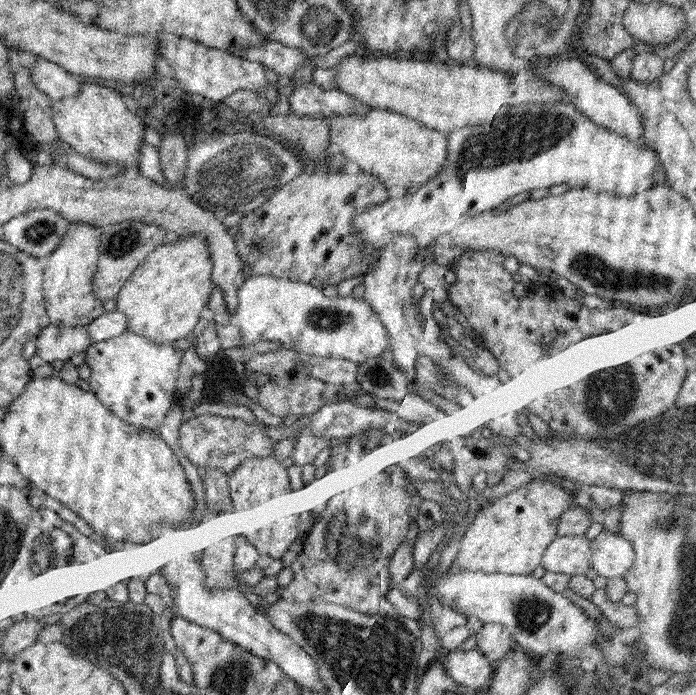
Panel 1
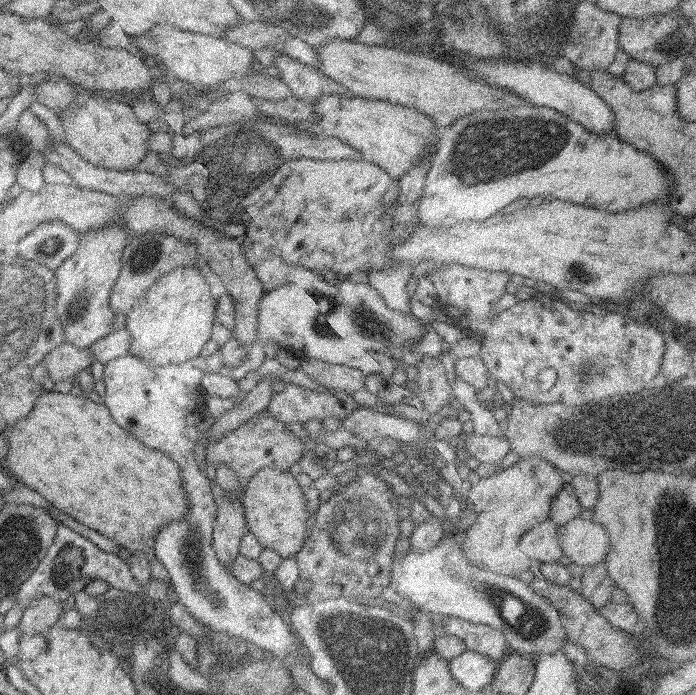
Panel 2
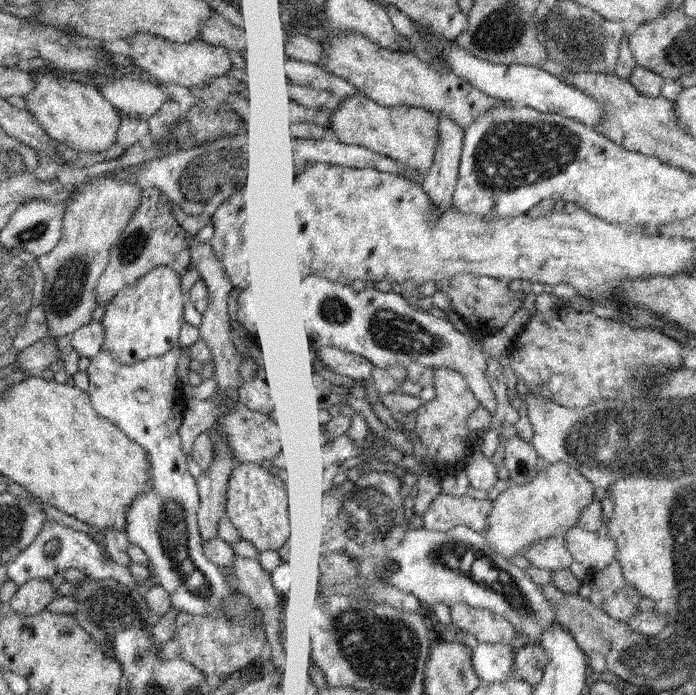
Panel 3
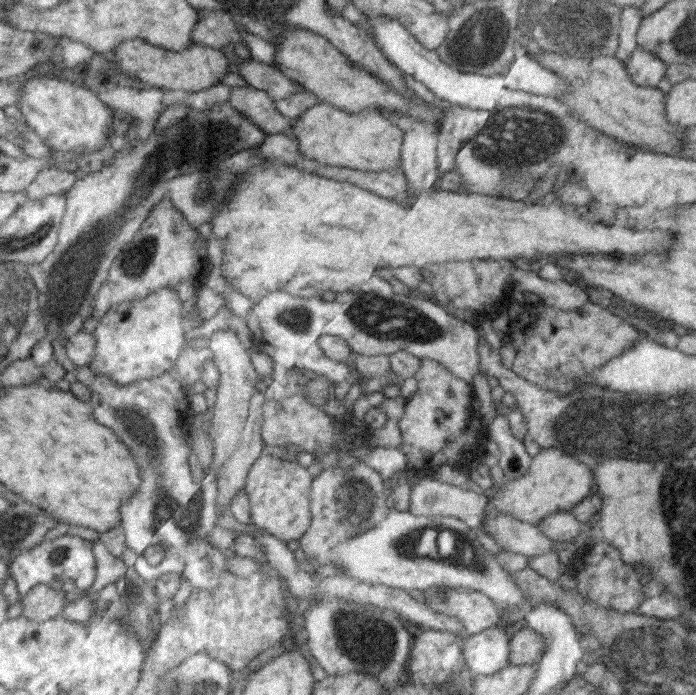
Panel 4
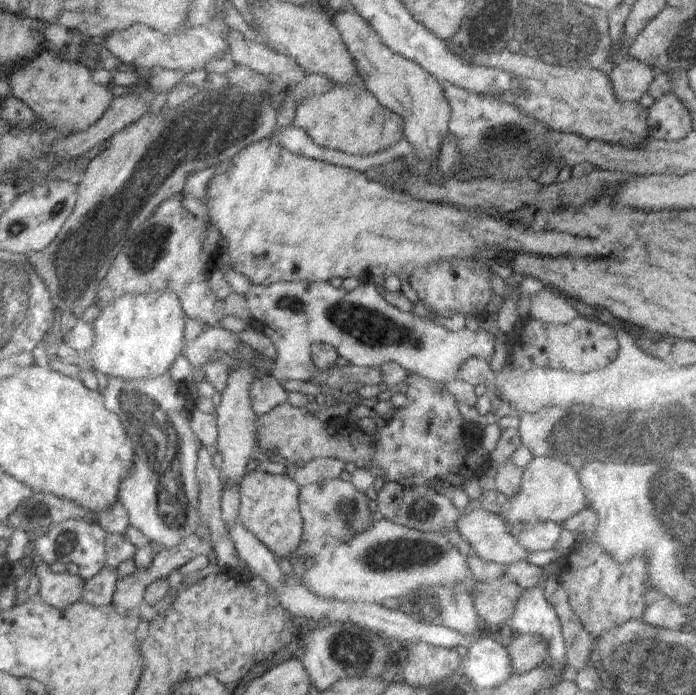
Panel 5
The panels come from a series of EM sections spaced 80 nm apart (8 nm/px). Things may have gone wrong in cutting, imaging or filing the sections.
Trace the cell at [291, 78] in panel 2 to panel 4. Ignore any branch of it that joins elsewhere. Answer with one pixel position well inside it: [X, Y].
[265, 78]

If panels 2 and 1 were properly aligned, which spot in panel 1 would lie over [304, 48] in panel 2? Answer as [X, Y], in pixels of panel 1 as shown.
[304, 58]

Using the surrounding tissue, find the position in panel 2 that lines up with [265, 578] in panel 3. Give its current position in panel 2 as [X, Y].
[281, 588]

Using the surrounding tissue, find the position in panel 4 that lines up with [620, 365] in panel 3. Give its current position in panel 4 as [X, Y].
[612, 353]

